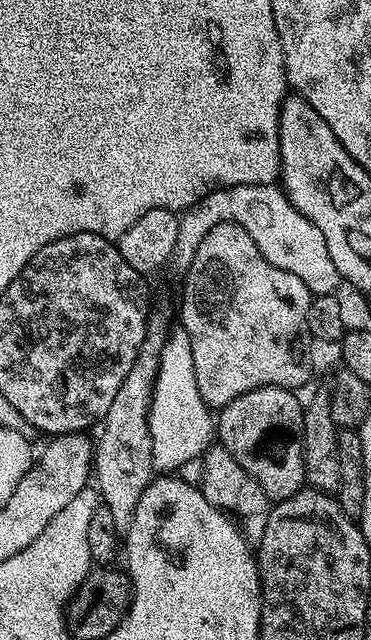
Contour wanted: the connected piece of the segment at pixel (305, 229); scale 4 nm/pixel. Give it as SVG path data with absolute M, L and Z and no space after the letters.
M246 184L245 186L233 186L232 188L218 188L213 190L205 198L201 198L191 208L183 209L179 216L179 225L177 226L177 246L173 246L173 264L179 267L179 270L185 270L193 262L197 254L197 246L201 246L201 238L213 230L213 226L218 224L236 224L257 242L257 250L273 266L281 270L289 270L289 274L301 278L305 286L311 291L312 297L330 296L338 293L341 285L341 277L337 266L333 266L333 258L329 258L329 246L325 246L325 237L321 235L321 230L309 222L309 218L302 216L296 208L292 206L282 187L275 184Z

